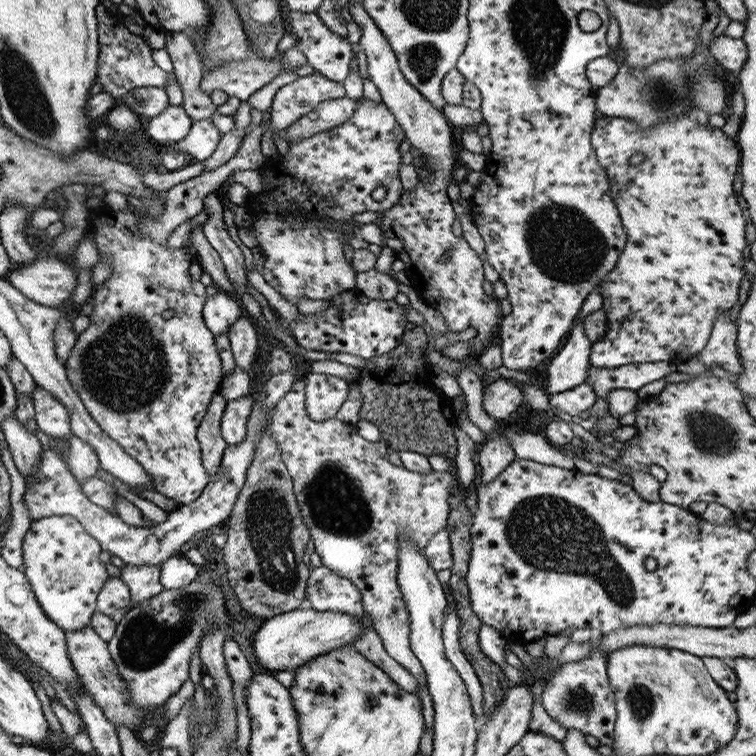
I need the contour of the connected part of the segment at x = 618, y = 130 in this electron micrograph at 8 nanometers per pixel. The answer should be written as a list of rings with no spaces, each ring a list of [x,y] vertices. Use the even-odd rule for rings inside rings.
[[[681,115],[673,121],[657,123],[653,129],[641,130],[633,121],[625,118],[603,117],[594,122],[591,130],[589,144],[593,148],[595,159],[599,166],[605,170],[605,176],[609,184],[608,194],[615,203],[619,213],[620,223],[626,234],[626,242],[622,252],[618,255],[613,270],[598,284],[596,290],[602,298],[602,310],[606,313],[606,329],[604,335],[591,345],[589,362],[591,367],[605,367],[606,369],[618,366],[654,363],[654,362],[677,362],[695,356],[706,345],[709,338],[714,318],[721,312],[727,311],[736,303],[739,282],[747,278],[748,274],[743,268],[742,252],[745,249],[745,220],[743,213],[737,205],[734,194],[733,178],[738,173],[740,163],[740,151],[735,139],[729,139],[721,129],[715,129],[705,125],[699,125],[688,115]],[[635,154],[643,154],[644,159],[635,165],[628,160]]]

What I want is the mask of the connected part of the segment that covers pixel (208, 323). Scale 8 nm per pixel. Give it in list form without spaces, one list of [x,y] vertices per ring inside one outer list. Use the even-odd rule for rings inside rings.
[[[225,292],[206,295],[202,306],[205,326],[215,335],[226,335],[229,326],[240,317],[239,301]]]

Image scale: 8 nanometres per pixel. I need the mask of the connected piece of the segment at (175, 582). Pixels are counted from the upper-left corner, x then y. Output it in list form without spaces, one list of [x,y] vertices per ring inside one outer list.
[[[179,553],[167,557],[159,566],[159,582],[166,590],[187,586],[200,574],[199,567],[187,561]]]

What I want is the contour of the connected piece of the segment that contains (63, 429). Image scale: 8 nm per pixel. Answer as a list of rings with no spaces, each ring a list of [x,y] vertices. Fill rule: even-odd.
[[[35,385],[31,400],[37,428],[46,434],[50,440],[67,438],[72,434],[69,426],[69,413],[56,398]]]

